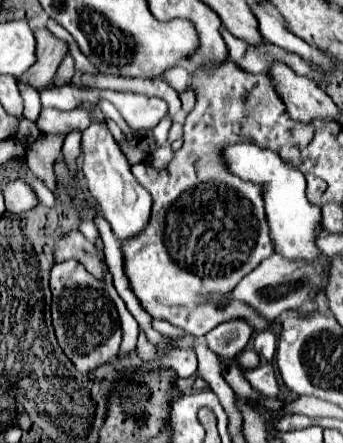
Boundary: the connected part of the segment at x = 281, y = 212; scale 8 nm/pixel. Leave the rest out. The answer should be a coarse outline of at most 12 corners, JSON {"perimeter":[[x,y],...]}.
{"perimeter":[[234,143],[220,163],[260,185],[274,253],[322,259],[322,209],[272,149]]}

